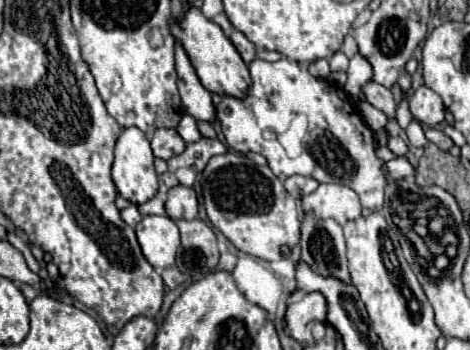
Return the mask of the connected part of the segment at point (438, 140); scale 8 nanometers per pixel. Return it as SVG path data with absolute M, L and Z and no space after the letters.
M425 128L425 136L427 136L429 142L439 146L443 152L449 152L453 148L453 140L447 134L443 134L441 130L437 130L437 128Z

